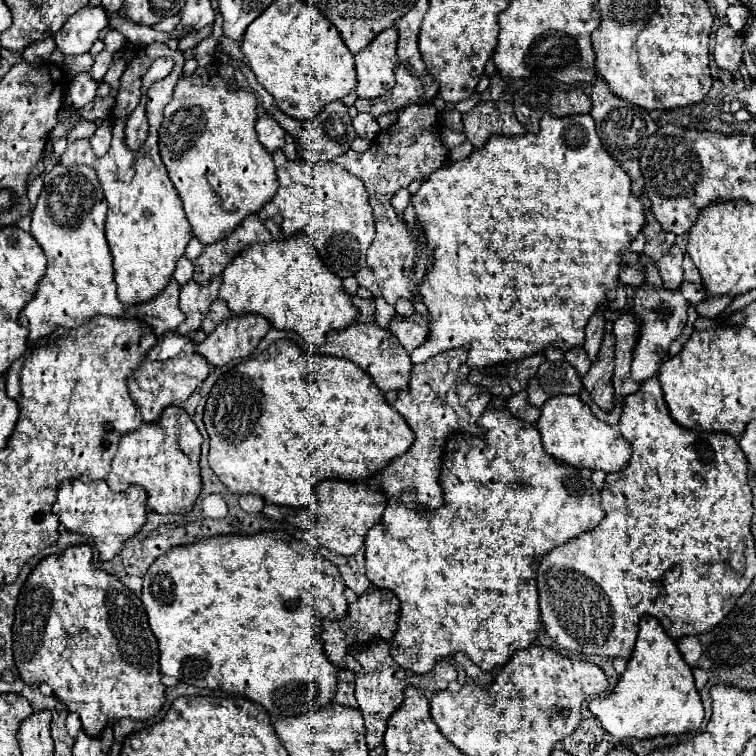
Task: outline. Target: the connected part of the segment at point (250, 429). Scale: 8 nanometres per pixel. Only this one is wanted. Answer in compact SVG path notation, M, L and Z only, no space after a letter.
M288 338L272 342L260 356L232 366L216 380L206 400L204 426L210 436L208 464L218 480L234 494L258 494L282 506L284 496L314 498L316 486L328 478L366 480L414 442L406 420L386 402L364 370L344 358L308 356Z

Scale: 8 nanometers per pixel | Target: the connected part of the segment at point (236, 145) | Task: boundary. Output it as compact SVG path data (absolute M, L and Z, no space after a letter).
M206 64L198 66L192 76L180 76L174 96L166 106L164 122L160 126L162 162L182 198L192 232L202 244L212 244L228 236L248 214L258 212L278 188L272 154L260 144L254 130L256 104L256 96L250 90L232 90L232 86L218 74L218 64Z

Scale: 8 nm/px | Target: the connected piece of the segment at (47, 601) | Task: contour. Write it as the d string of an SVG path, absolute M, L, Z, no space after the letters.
M80 544L80 546L68 546L62 554L52 554L52 556L46 556L42 558L36 568L30 572L28 580L24 582L24 588L20 590L20 596L18 596L18 604L16 604L16 620L14 620L14 626L12 626L12 632L14 632L14 662L16 662L16 668L20 672L20 678L28 684L40 684L40 682L46 682L52 686L54 690L54 696L66 704L66 708L70 712L76 712L80 714L80 720L82 720L82 728L88 736L98 736L102 732L102 728L110 722L116 722L120 718L132 718L132 720L148 720L152 716L158 714L158 710L162 708L164 704L164 690L166 686L162 684L160 680L160 666L158 666L158 642L148 626L148 616L144 612L144 604L142 600L130 590L126 588L116 576L108 574L108 572L102 572L98 568L94 568L92 564L92 550L88 544Z

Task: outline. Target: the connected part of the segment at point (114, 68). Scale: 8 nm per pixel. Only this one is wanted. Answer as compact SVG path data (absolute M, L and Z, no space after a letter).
M120 59L114 60L109 67L106 75L104 76L103 80L111 85L110 95L114 98L116 97L120 85L120 77L124 72L125 68L125 62L121 62Z

